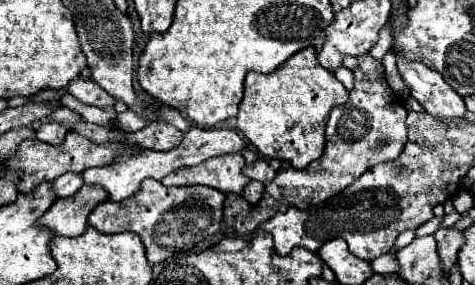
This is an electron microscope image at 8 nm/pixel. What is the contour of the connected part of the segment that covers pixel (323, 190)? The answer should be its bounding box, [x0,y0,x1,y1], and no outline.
[234,54,406,238]

